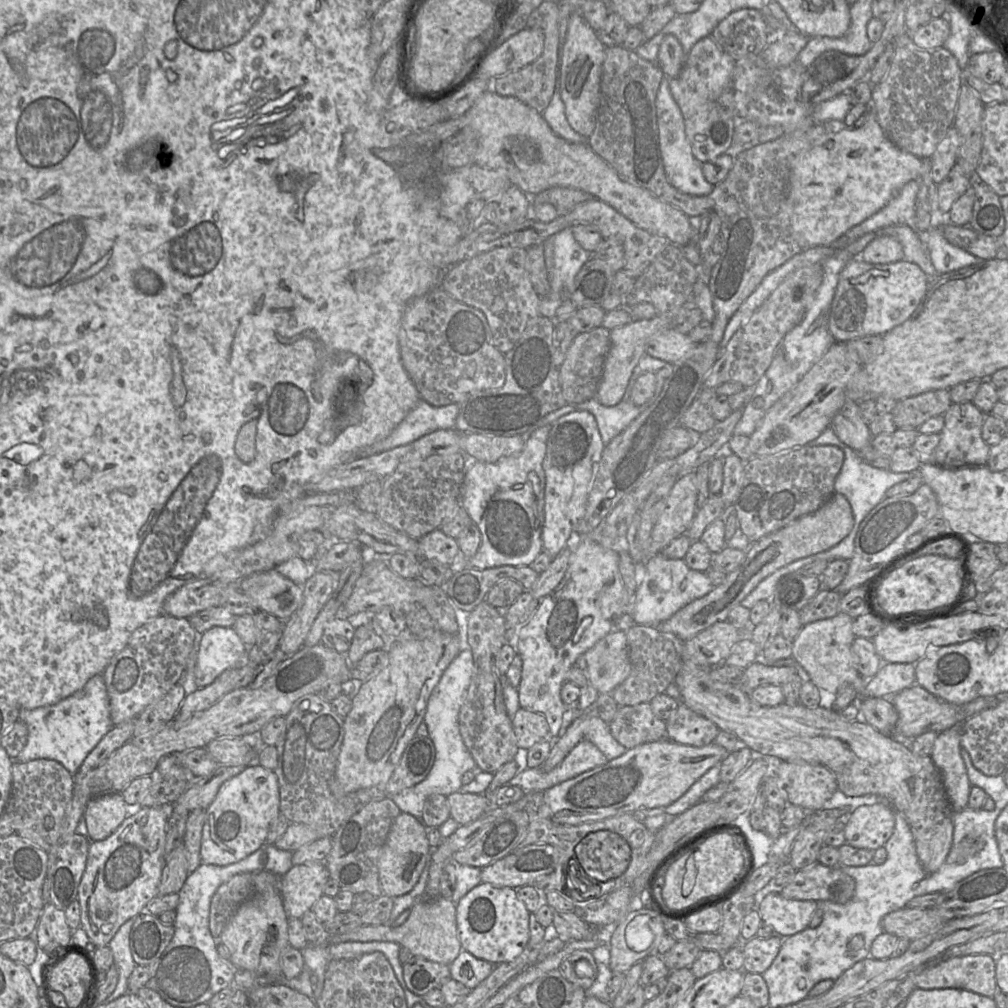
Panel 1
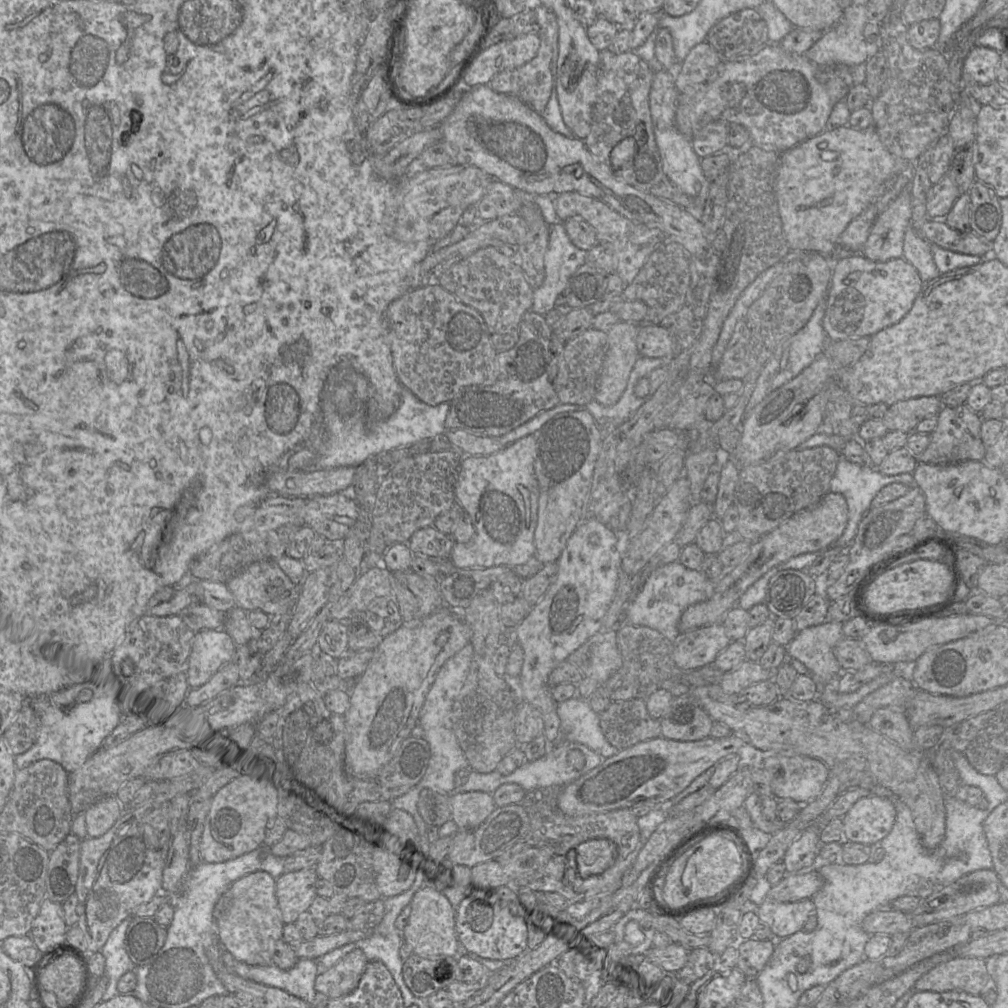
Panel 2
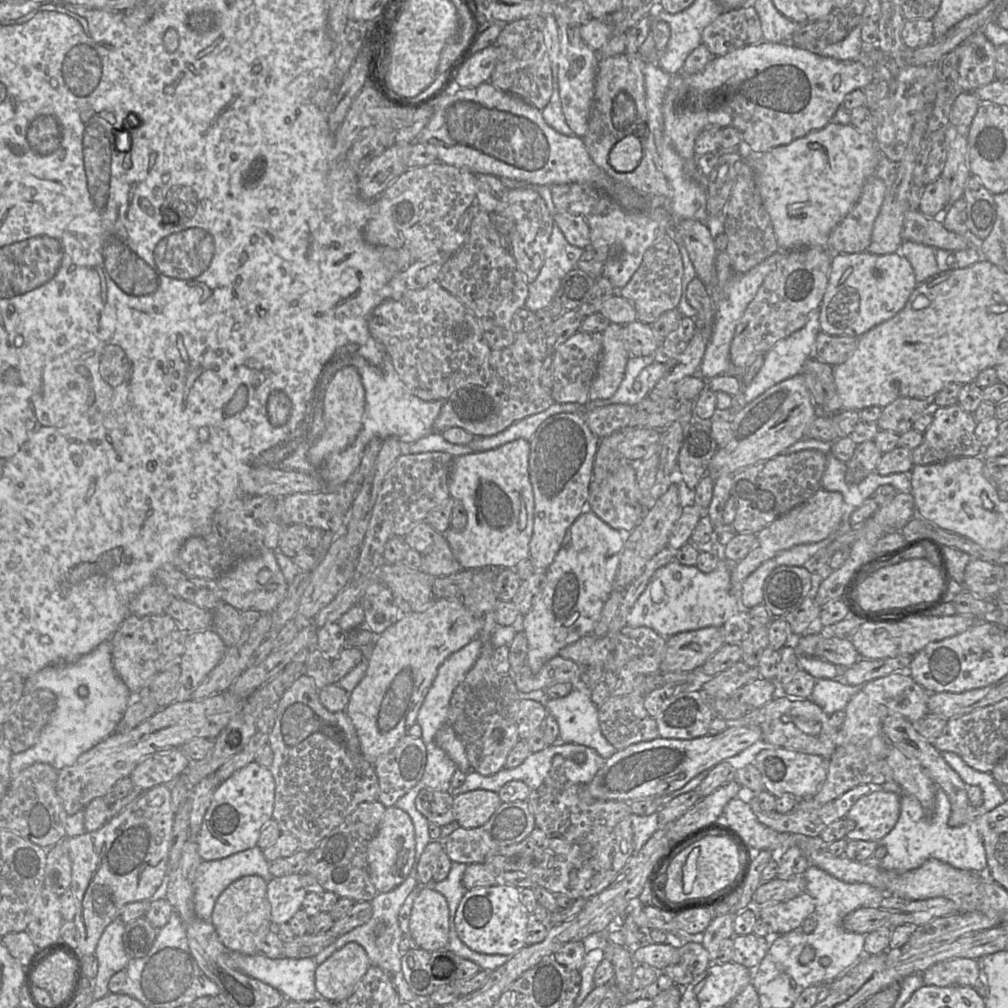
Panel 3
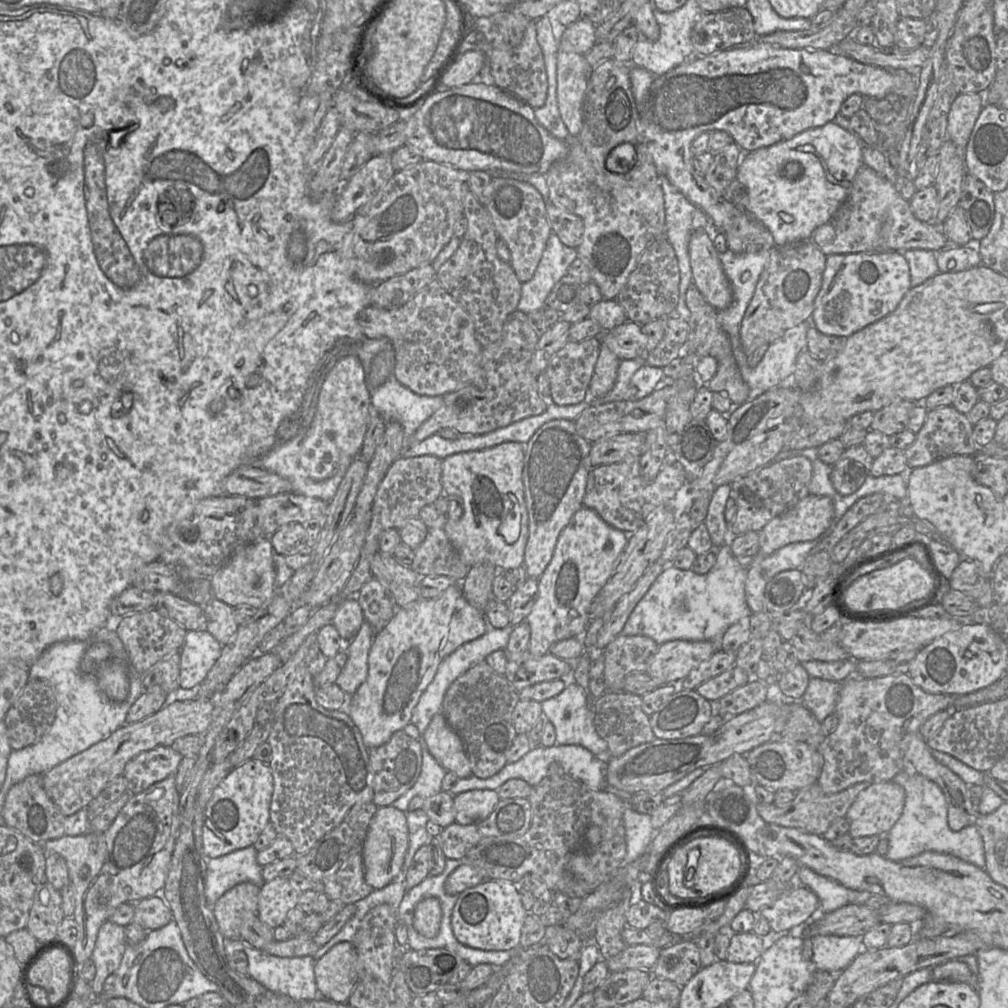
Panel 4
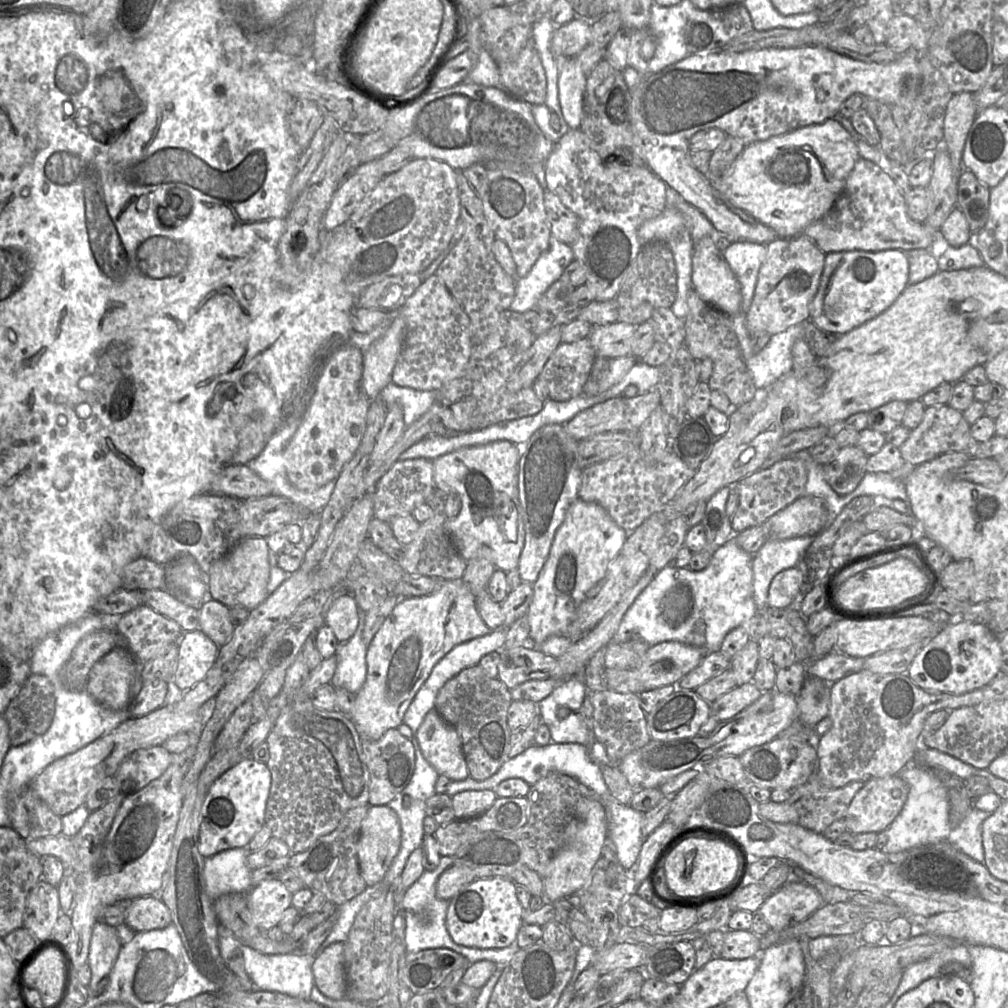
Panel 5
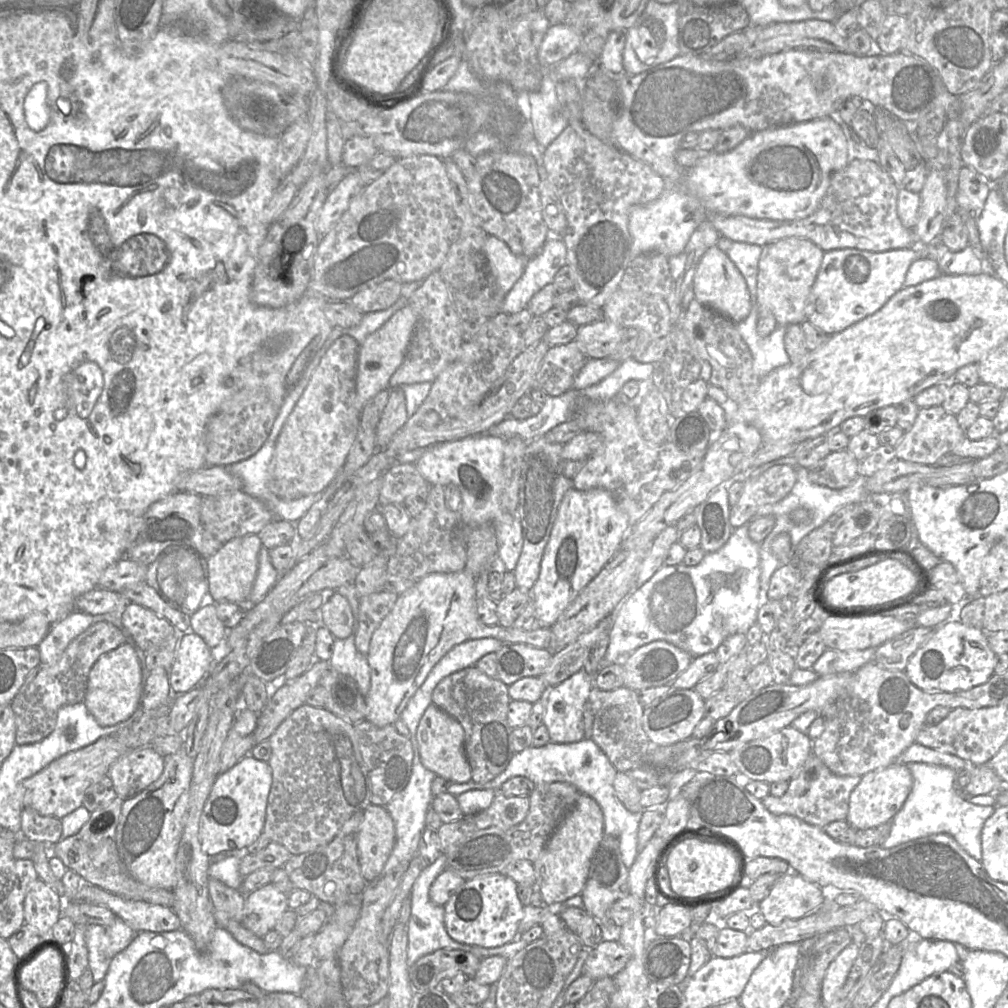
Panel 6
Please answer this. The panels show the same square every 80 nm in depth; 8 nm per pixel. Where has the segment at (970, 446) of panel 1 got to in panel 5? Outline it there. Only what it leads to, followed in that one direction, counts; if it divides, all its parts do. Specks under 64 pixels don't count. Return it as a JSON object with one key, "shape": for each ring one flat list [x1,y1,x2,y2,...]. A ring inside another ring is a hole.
{"shape":[[948,405,927,407,918,427,910,432,907,440,899,447,901,456,905,462,916,467,946,453,965,452,969,444,975,442,969,428,970,425,964,420,962,413]]}

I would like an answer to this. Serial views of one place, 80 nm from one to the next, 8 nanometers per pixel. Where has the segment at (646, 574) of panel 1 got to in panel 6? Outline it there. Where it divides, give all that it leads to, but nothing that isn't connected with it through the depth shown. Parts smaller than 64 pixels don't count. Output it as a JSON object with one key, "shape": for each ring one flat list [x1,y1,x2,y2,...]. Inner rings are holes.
{"shape":[[746,523,735,528,728,541,717,551,706,553,695,566,678,564,663,565,648,581,636,587,619,605,613,617,609,632,609,645,604,658,598,664,598,671,620,662,641,646,653,641,666,641,686,651,692,657,714,652,729,636,746,634,757,622,760,608,760,557,759,544,748,535]]}

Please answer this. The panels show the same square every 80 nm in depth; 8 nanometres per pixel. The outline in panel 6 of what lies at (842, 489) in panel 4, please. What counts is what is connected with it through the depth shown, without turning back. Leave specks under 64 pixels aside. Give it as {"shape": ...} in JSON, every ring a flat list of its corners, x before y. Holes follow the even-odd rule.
{"shape":[[847,449,831,452,816,465,807,468,813,483,831,489,841,489,850,485,859,475,859,461]]}

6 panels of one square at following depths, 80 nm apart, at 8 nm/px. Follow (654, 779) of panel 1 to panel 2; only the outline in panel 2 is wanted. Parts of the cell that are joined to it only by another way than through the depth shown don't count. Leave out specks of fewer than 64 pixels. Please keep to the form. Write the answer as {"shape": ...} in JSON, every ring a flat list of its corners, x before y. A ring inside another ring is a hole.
{"shape":[[731,734,716,739,676,741,659,737,620,750,588,773,562,788,559,809,569,816,602,813,642,804,663,804,686,789,698,776,724,758,737,754,745,741]]}

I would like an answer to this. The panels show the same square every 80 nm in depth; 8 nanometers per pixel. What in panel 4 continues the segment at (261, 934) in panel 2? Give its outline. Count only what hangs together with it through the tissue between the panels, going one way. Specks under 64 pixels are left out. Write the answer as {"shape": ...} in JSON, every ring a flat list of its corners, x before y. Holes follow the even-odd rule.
{"shape":[[242,882,225,892,213,906,223,936,241,941,241,924,246,913,257,913,260,887]]}

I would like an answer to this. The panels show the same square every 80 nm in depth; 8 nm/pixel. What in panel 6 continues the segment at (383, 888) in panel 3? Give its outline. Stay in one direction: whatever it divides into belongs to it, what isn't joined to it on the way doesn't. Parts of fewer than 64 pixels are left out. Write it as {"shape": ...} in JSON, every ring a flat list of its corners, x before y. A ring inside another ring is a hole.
{"shape":[[368,806,358,836,359,864,367,885,382,873,395,841,395,824,386,807]]}

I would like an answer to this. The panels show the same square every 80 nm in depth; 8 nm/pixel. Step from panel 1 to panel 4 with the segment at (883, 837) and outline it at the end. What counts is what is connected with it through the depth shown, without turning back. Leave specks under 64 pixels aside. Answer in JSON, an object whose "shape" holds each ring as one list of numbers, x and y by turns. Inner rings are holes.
{"shape":[[891,781,873,783,861,791,846,813,852,838,885,835,903,811,905,791]]}

